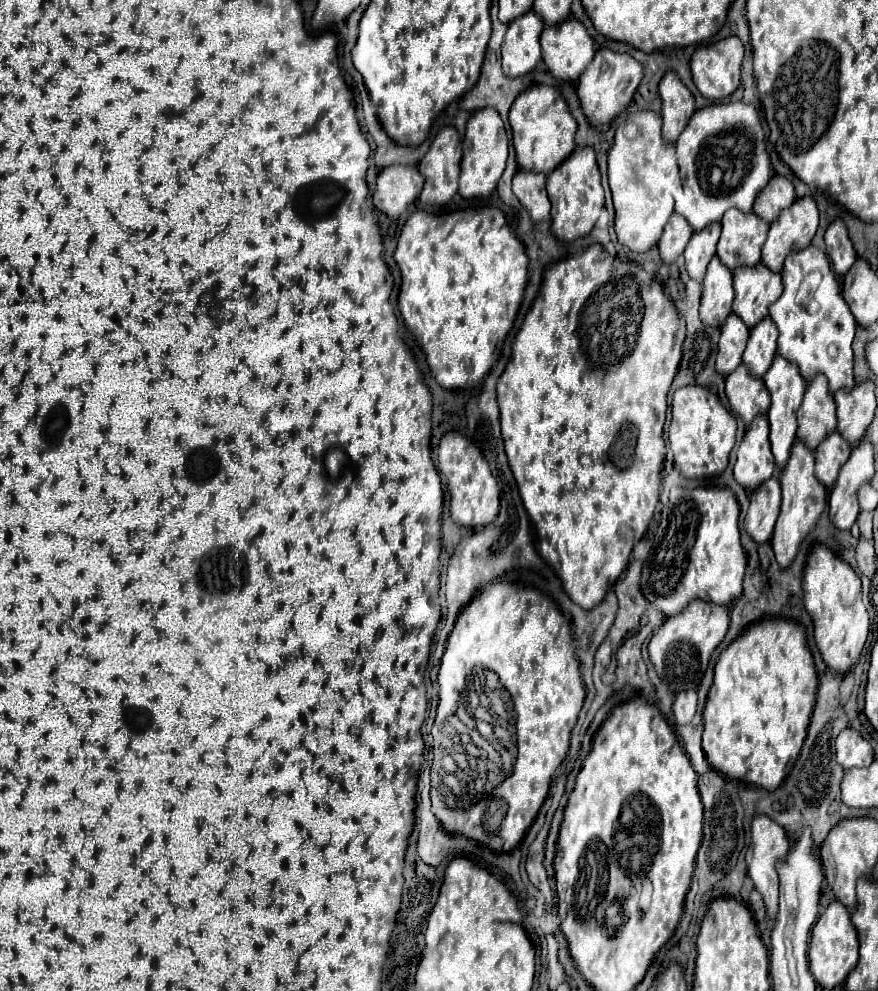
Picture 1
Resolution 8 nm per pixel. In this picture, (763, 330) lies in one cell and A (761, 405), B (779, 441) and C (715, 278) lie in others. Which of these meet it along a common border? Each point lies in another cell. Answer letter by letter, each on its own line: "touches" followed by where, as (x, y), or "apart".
A: touches (749, 373)
B: touches (769, 367)
C: apart

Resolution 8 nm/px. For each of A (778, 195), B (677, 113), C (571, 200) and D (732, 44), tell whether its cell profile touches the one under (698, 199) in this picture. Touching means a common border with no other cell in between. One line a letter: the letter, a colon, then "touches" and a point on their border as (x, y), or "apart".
A: touches (760, 192)
B: touches (684, 128)
C: apart
D: touches (721, 101)

